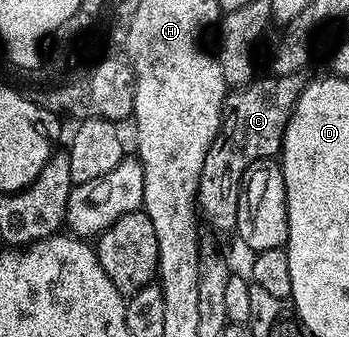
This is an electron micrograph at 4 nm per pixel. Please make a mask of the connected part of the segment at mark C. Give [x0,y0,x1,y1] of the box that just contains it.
[197,73,308,231]

